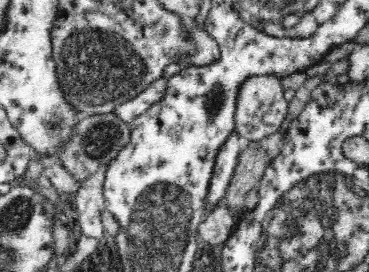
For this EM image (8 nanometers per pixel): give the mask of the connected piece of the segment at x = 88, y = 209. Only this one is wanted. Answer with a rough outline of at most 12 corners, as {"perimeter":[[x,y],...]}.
{"perimeter":[[105,167],[84,180],[75,199],[82,233],[105,231]]}

